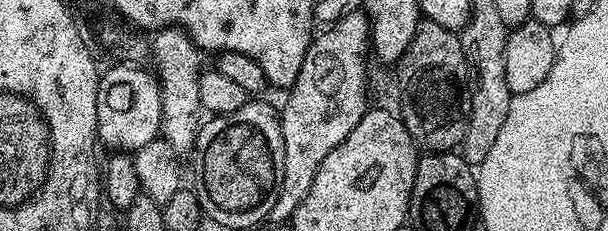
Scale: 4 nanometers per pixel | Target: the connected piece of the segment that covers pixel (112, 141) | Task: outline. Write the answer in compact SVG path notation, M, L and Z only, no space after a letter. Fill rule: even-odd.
M120 62L117 68L103 69L96 95L96 135L101 145L116 152L135 154L146 142L160 136L162 100L156 77L151 71L143 72L143 67Z

